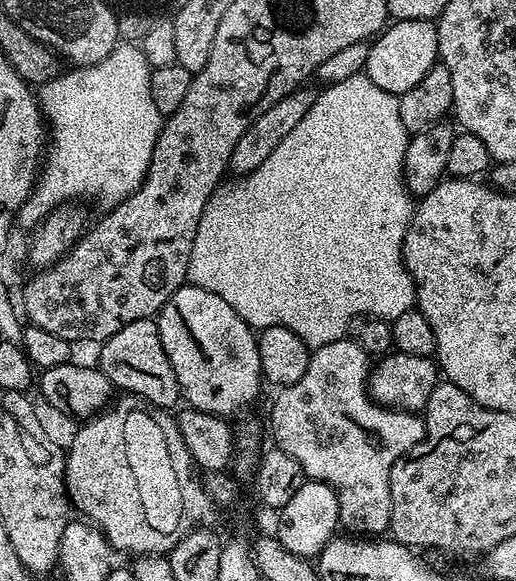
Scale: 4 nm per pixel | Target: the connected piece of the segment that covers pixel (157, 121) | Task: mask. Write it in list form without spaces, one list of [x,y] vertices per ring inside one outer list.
[[[120,43],[105,59],[101,59],[101,63],[89,65],[86,67],[71,67],[60,72],[57,79],[53,79],[49,83],[38,86],[37,96],[39,98],[39,110],[43,113],[43,119],[46,128],[49,130],[49,140],[45,145],[45,160],[42,162],[38,178],[35,182],[35,188],[31,190],[29,199],[19,209],[17,214],[18,224],[21,226],[28,225],[34,227],[51,212],[52,209],[62,206],[64,203],[75,203],[78,197],[96,197],[103,204],[104,210],[113,209],[119,202],[124,201],[129,193],[135,193],[143,182],[143,176],[147,174],[147,168],[151,162],[151,152],[159,138],[159,131],[163,128],[164,116],[157,111],[157,107],[153,103],[153,95],[149,95],[149,79],[151,78],[151,66],[148,65],[142,48],[138,44]]]

